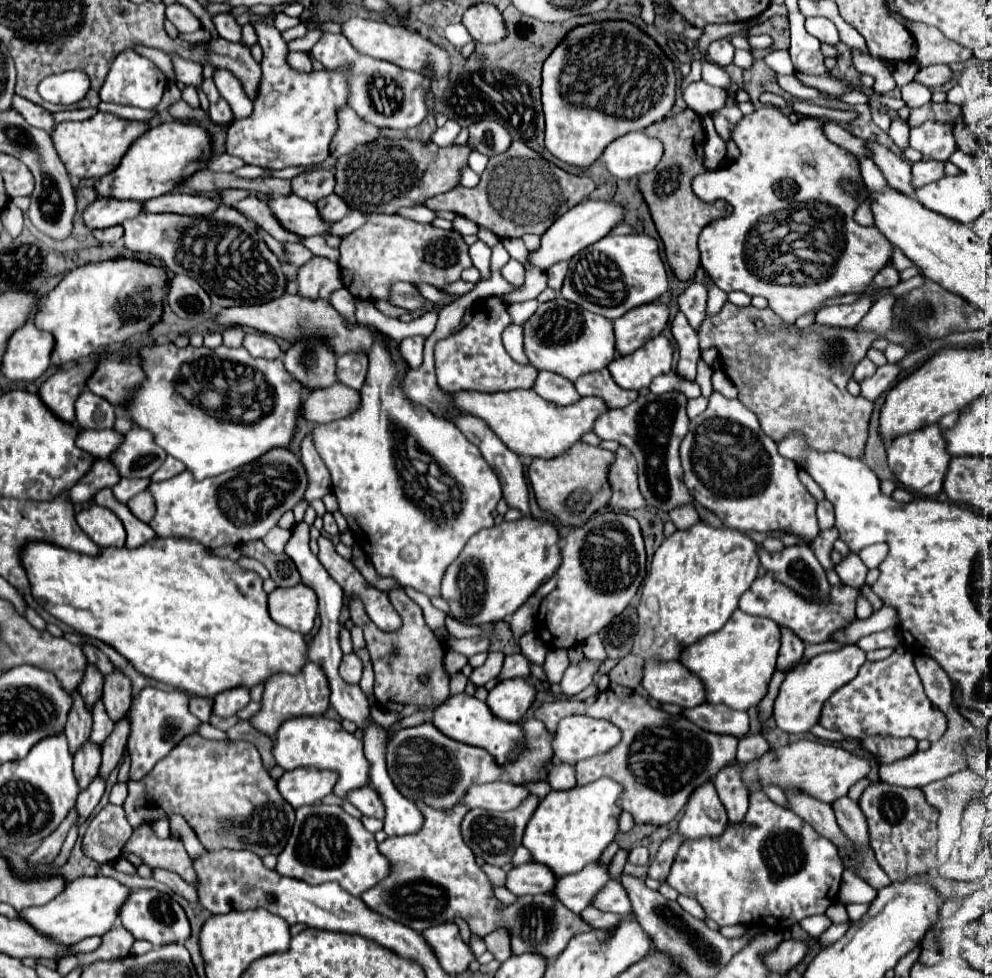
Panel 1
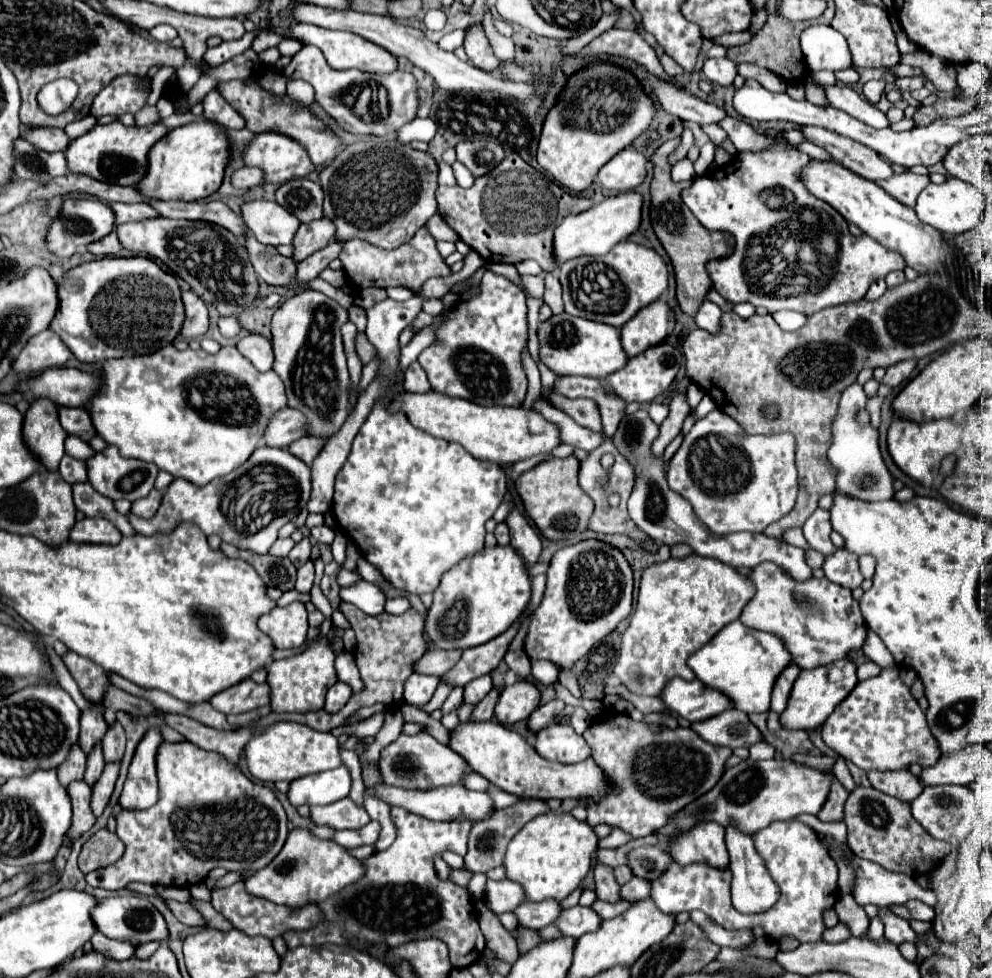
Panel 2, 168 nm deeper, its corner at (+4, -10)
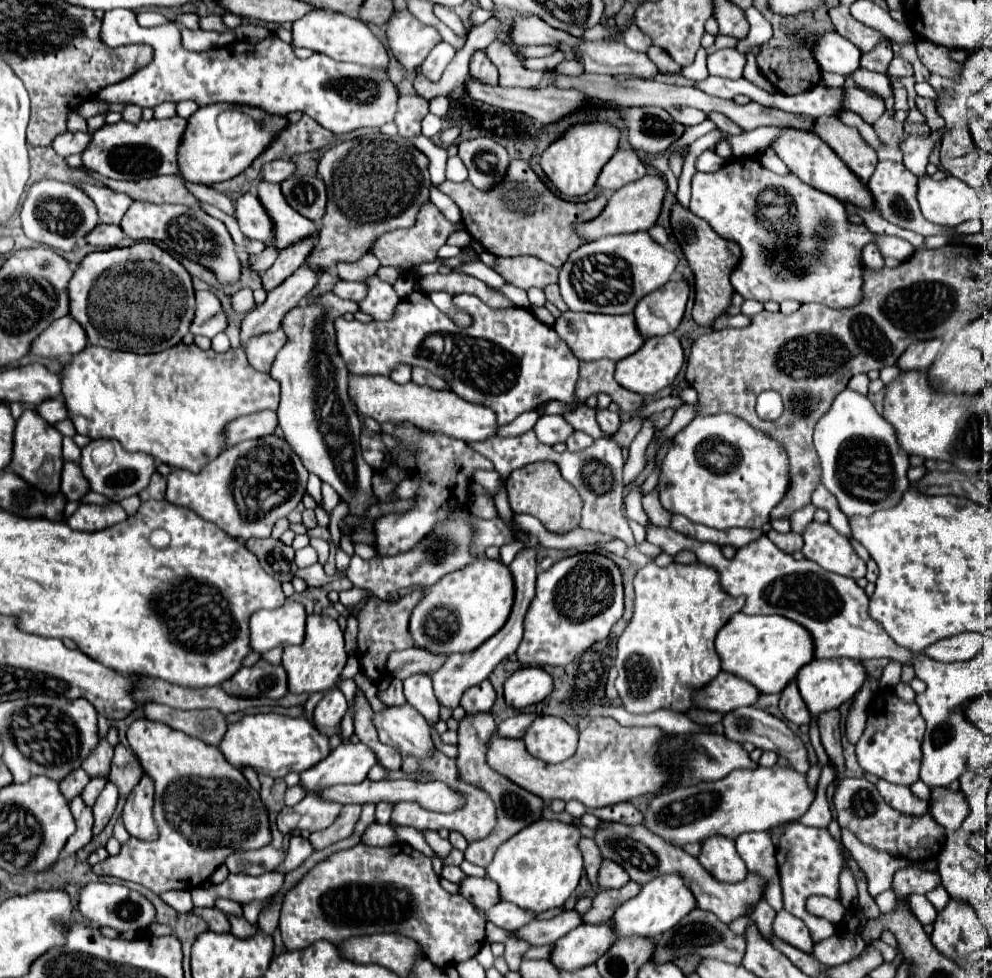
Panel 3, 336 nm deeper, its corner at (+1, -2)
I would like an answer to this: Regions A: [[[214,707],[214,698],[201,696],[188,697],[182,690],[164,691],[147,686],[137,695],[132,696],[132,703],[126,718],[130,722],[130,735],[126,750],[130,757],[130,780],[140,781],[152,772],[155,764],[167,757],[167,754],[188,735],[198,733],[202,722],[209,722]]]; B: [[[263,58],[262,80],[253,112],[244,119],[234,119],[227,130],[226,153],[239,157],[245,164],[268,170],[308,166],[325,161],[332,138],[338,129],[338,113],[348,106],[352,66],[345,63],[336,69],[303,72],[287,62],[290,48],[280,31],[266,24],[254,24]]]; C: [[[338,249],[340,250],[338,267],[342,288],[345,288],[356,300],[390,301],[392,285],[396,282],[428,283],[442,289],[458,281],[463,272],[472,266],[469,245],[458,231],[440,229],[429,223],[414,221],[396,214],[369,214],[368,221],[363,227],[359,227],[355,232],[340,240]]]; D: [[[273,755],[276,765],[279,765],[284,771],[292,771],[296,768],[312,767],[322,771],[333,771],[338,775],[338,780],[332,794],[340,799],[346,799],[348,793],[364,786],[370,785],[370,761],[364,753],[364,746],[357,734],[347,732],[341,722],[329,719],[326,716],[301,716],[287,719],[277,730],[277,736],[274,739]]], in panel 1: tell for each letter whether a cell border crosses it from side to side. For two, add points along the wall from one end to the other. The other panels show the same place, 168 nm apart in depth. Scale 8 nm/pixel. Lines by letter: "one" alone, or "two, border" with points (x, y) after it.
A: two, border (190, 699), (188, 708), (202, 721)
B: one
C: one
D: one

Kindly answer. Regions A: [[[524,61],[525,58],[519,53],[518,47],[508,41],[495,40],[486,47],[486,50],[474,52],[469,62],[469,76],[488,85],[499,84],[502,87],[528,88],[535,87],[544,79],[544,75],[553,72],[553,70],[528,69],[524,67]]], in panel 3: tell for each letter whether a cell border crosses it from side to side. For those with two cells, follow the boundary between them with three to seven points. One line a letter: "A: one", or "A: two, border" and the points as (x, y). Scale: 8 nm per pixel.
A: two, border (485, 50), (485, 53), (497, 69), (498, 83)

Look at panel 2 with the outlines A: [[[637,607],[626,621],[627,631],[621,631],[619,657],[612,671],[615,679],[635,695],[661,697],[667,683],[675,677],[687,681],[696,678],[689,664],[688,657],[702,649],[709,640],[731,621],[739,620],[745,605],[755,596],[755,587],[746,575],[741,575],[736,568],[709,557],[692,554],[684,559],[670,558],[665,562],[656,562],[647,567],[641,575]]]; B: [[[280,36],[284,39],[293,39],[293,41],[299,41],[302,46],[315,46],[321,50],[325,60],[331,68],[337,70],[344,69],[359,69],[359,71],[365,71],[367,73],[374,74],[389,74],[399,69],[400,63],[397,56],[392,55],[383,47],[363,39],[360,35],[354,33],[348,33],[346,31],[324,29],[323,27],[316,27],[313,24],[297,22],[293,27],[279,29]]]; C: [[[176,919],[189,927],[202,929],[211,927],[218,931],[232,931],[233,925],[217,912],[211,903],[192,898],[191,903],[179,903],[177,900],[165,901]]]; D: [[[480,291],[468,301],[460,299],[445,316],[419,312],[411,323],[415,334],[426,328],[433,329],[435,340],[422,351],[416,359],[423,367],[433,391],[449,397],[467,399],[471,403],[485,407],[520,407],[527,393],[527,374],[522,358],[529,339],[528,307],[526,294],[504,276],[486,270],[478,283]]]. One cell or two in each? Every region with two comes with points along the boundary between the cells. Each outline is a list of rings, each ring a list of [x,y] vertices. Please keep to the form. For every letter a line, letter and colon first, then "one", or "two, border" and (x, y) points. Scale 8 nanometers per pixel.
A: one
B: one
C: two, border (190, 903), (201, 913), (206, 926)
D: one

